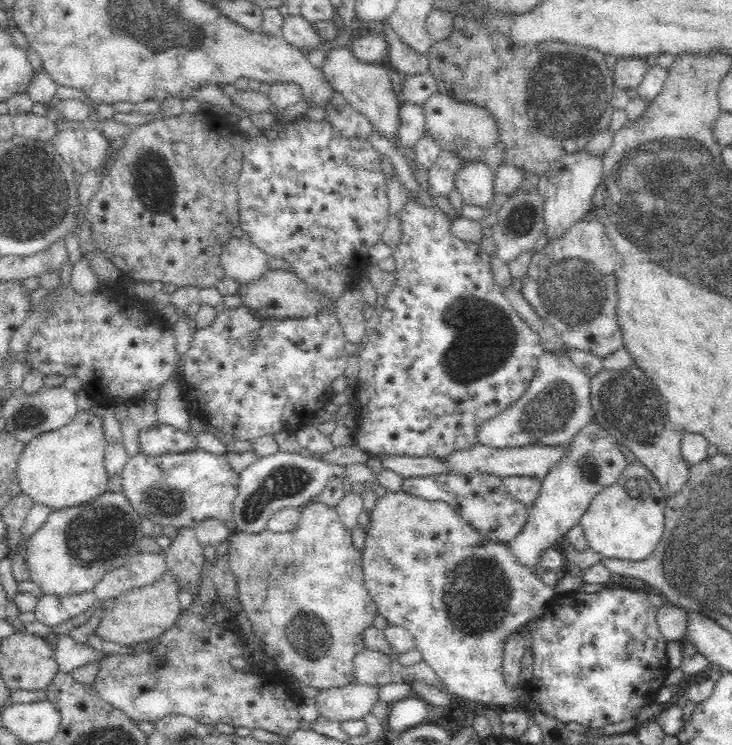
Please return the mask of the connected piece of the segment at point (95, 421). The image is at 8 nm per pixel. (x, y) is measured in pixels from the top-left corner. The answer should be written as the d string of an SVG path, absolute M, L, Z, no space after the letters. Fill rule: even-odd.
M85 410L76 411L68 424L25 443L17 462L21 494L52 511L92 502L108 490L109 479L103 465L106 446L101 420Z

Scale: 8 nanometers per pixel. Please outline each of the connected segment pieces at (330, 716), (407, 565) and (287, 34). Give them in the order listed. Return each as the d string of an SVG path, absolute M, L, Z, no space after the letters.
M354 682L322 689L315 696L318 716L337 723L362 720L377 702L378 689L378 686Z
M406 492L386 493L386 496L376 502L374 512L370 517L370 529L366 532L366 549L362 556L362 568L364 571L364 582L372 600L375 602L377 615L388 621L388 625L400 626L412 635L417 648L422 656L442 679L444 689L455 700L471 700L476 702L486 702L491 706L496 706L500 710L508 709L520 702L525 686L509 687L502 676L503 652L506 639L516 632L521 632L528 622L539 618L547 610L548 602L557 593L552 586L544 585L542 581L533 573L533 569L520 563L512 553L508 543L495 542L485 536L470 522L467 522L456 510L441 501L429 502L424 499L415 498Z
M301 13L297 16L288 15L284 18L281 37L298 49L313 50L325 42L315 34L310 22L306 21Z

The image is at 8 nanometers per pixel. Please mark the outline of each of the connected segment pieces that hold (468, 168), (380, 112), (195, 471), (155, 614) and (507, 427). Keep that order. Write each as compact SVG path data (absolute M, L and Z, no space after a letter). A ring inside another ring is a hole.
M465 159L457 166L453 185L465 204L485 206L492 200L499 200L492 192L492 179L492 168L486 163Z
M348 45L330 50L319 70L323 73L325 80L332 85L335 92L343 94L354 109L372 121L374 131L388 138L396 147L394 134L398 128L397 112L401 102L398 101L398 97L393 92L387 70L376 63L366 64L354 59Z
M198 448L179 453L165 453L160 456L137 453L126 462L121 476L123 481L121 491L125 498L140 516L150 519L153 524L159 524L162 527L172 526L176 529L195 528L198 522L206 518L216 518L232 533L235 532L232 506L238 494L239 475L228 465L225 455L212 454Z
M168 568L163 570L156 582L125 590L114 599L113 608L104 612L104 617L96 628L97 634L104 640L124 646L158 638L164 630L169 630L175 625L176 618L182 613L177 597L178 590L178 579Z
M544 351L534 378L528 388L498 414L483 420L475 430L477 443L496 450L500 448L526 448L526 446L567 446L567 444L593 418L589 376L581 371L569 357L558 358Z

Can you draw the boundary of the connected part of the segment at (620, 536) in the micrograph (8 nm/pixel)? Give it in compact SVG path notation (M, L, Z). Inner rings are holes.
M638 461L628 464L624 473L614 486L608 486L591 501L586 514L582 516L578 524L584 532L588 547L605 558L617 559L620 561L642 561L648 558L663 536L664 517L667 506L667 495L661 485L654 479L654 476Z

